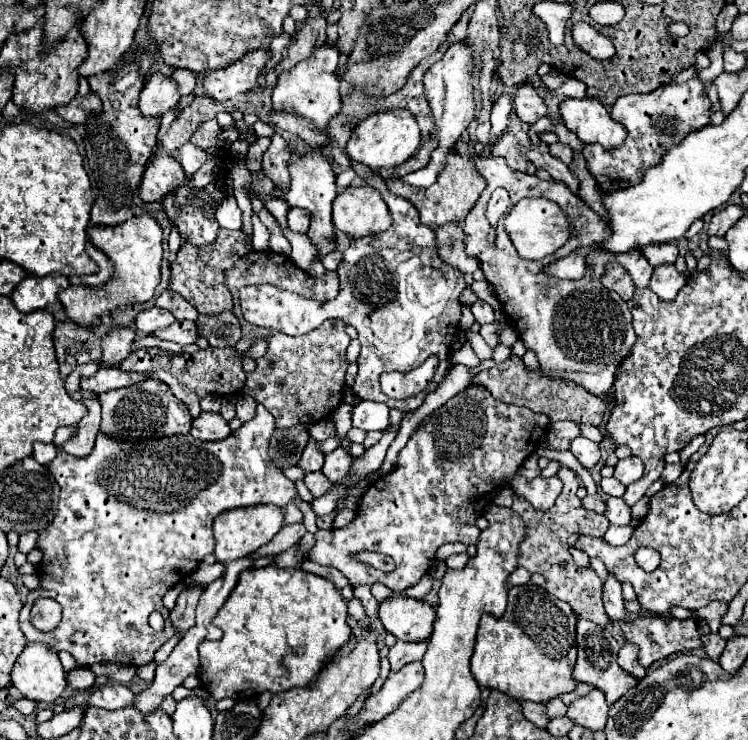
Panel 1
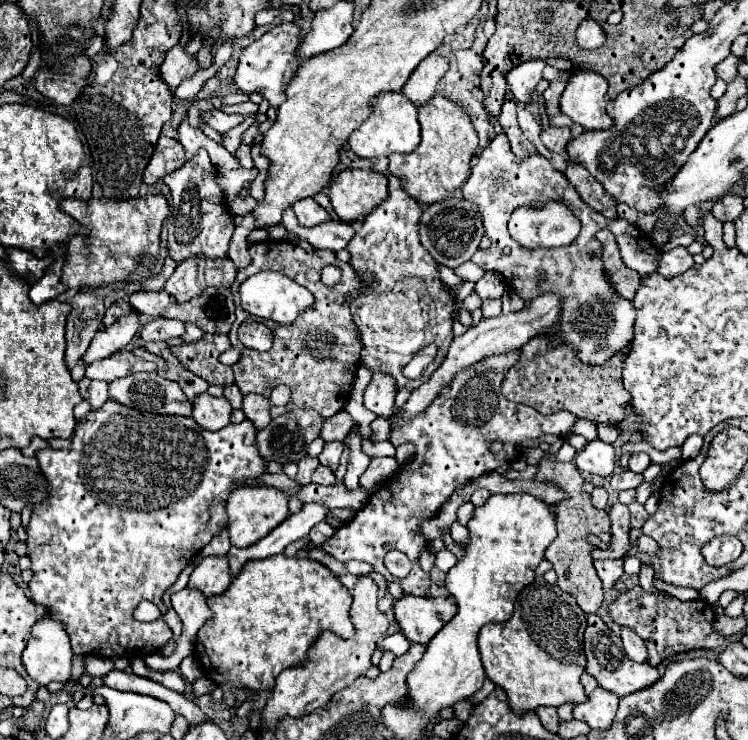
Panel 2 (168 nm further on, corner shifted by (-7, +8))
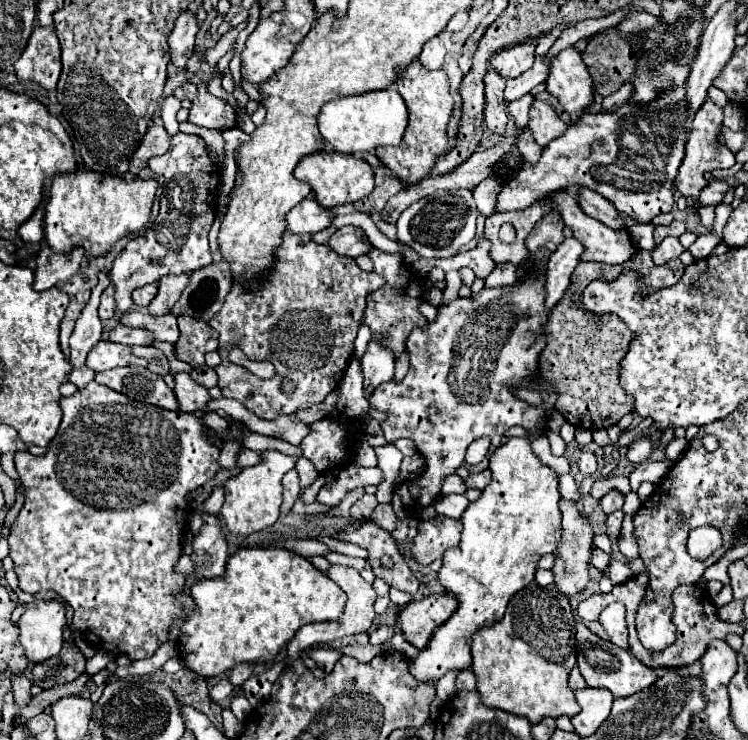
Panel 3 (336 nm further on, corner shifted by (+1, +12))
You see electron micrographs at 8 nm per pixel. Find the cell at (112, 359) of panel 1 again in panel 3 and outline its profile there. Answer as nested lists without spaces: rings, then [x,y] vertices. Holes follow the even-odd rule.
[[[112,284],[102,292],[98,312],[100,312],[100,320],[102,320],[102,322],[108,320],[108,318],[112,318],[112,316],[116,314],[116,304],[114,304],[114,286],[112,286]]]

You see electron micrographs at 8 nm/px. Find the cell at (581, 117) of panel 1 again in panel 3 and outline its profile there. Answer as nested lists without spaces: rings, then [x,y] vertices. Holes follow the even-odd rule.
[[[566,48],[552,58],[552,68],[546,86],[548,92],[560,100],[562,108],[572,118],[578,118],[594,102],[592,76],[582,62],[580,52],[576,52],[574,48]]]

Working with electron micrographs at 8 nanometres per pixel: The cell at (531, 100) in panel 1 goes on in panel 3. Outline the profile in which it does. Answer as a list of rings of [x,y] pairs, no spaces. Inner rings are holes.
[[[520,44],[514,48],[508,48],[506,52],[498,52],[498,56],[490,58],[490,66],[502,76],[502,78],[518,78],[534,64],[534,48],[536,44]]]

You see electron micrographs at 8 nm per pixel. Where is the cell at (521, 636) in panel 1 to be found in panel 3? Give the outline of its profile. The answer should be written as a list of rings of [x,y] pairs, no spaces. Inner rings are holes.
[[[530,582],[526,588],[516,592],[508,604],[504,618],[498,620],[494,626],[476,630],[472,636],[472,672],[476,674],[482,702],[490,708],[524,716],[530,722],[538,722],[544,716],[558,718],[562,714],[578,714],[580,706],[574,698],[574,692],[568,688],[568,674],[576,666],[574,632],[576,622],[570,602],[558,592],[554,584],[540,586],[538,582]]]

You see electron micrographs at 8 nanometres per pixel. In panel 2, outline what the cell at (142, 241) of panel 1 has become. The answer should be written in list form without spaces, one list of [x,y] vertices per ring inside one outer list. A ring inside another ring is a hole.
[[[162,194],[138,196],[134,200],[102,200],[102,196],[100,198],[92,196],[86,204],[84,200],[78,198],[66,198],[60,202],[60,206],[62,212],[70,214],[74,220],[78,220],[82,226],[88,228],[86,236],[72,236],[64,246],[66,262],[62,266],[62,284],[66,288],[96,288],[108,282],[120,282],[134,272],[142,252],[154,256],[160,250],[160,230],[164,218],[168,216],[168,202]]]

